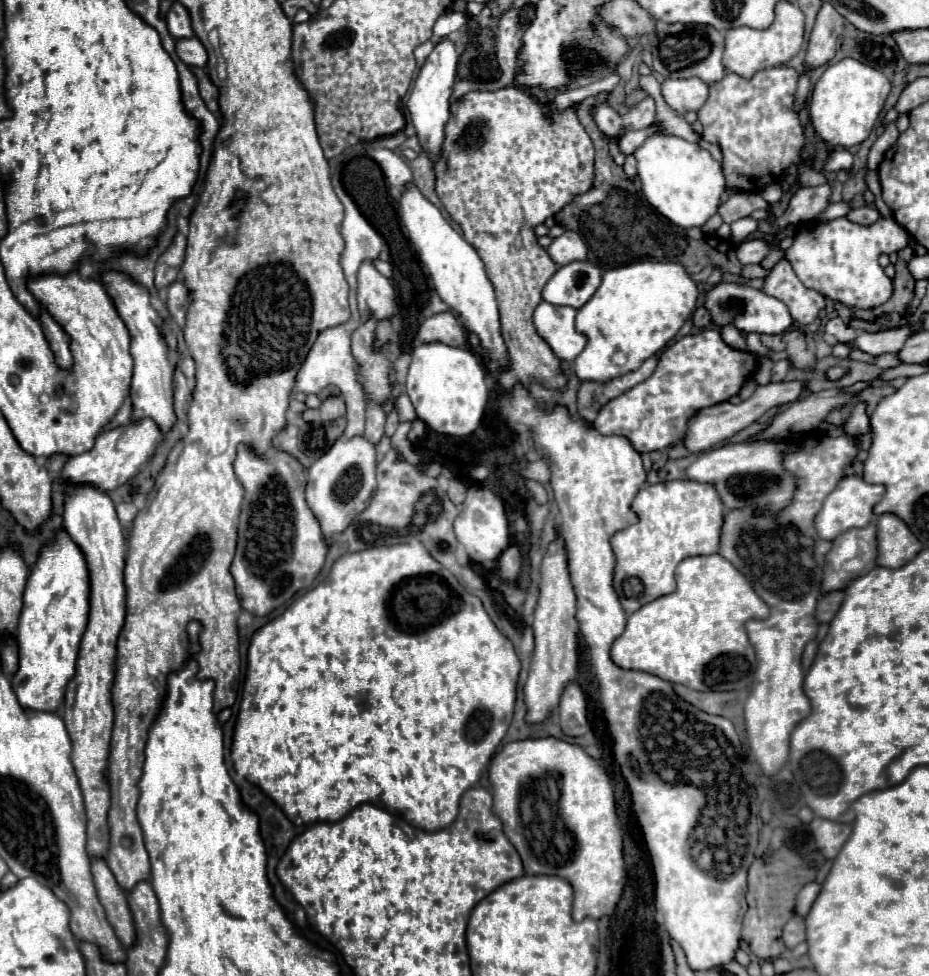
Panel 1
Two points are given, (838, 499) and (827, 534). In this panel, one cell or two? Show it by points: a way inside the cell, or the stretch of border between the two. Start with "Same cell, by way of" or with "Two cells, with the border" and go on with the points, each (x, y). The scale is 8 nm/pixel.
Same cell, by way of (827, 507)

